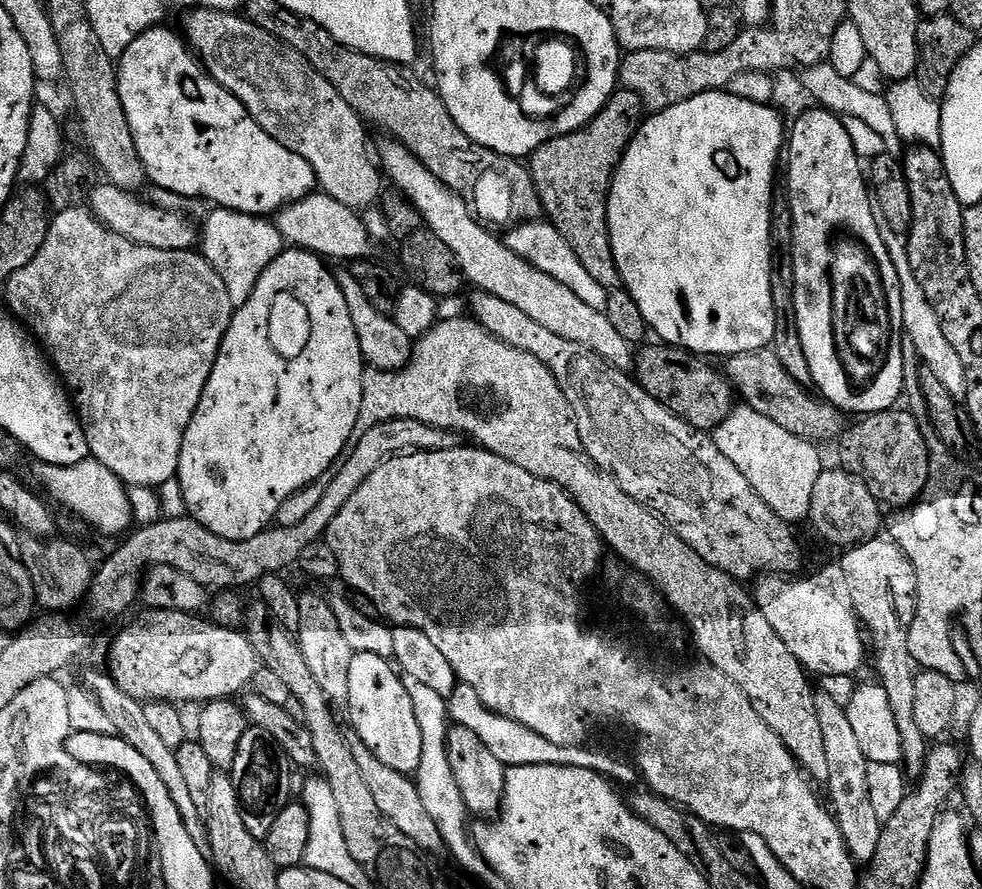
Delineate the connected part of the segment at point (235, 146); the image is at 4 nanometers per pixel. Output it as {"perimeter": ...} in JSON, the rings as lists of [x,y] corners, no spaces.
{"perimeter":[[[164,27],[151,28],[138,38],[134,38],[134,42],[130,42],[130,46],[118,61],[118,83],[122,106],[126,110],[126,118],[130,122],[134,142],[138,146],[138,158],[142,158],[142,166],[146,170],[149,181],[153,185],[156,183],[158,187],[165,188],[168,192],[173,192],[176,196],[189,196],[192,200],[209,200],[216,208],[228,208],[231,212],[241,212],[247,216],[261,218],[275,217],[276,213],[281,212],[286,206],[311,196],[313,192],[317,191],[316,175],[310,162],[306,162],[306,158],[286,150],[286,146],[282,146],[277,140],[270,138],[270,134],[266,134],[266,130],[262,130],[262,126],[258,126],[258,122],[254,122],[254,118],[248,113],[246,106],[242,106],[242,102],[238,102],[238,98],[234,98],[234,94],[230,94],[221,84],[214,82],[214,78],[205,72],[204,65],[196,59],[187,43],[179,35],[176,37],[170,29]]]}

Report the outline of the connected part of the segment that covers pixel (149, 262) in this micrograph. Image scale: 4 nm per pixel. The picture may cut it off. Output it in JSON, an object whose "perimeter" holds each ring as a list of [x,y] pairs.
{"perimeter":[[[68,207],[72,208],[58,213],[57,216],[55,213],[51,217],[46,242],[42,242],[42,250],[34,254],[34,262],[22,266],[18,274],[14,274],[6,281],[6,288],[8,288],[6,307],[13,317],[35,337],[53,369],[58,373],[76,409],[76,415],[80,417],[80,425],[86,434],[91,459],[106,466],[119,480],[124,481],[125,485],[156,490],[161,484],[177,479],[180,471],[184,432],[190,426],[190,418],[202,398],[202,390],[206,390],[206,382],[214,370],[218,350],[222,346],[224,335],[232,321],[234,305],[228,293],[228,284],[222,282],[214,266],[210,266],[208,259],[199,251],[171,252],[135,244],[128,238],[122,238],[122,234],[114,234],[114,230],[110,230],[101,220],[97,220],[87,207]]]}

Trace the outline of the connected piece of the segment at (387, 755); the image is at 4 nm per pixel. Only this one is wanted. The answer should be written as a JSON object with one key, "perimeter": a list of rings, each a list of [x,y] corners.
{"perimeter":[[[378,654],[353,655],[350,662],[350,694],[346,705],[355,739],[362,741],[390,770],[415,774],[422,761],[422,735],[406,694],[401,673]]]}

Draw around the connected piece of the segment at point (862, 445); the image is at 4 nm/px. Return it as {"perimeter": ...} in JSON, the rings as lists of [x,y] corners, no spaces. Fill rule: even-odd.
{"perimeter":[[[893,410],[891,412],[879,412],[873,416],[865,416],[855,421],[856,425],[849,427],[845,431],[842,439],[839,441],[840,447],[840,460],[842,468],[849,474],[856,476],[860,479],[866,487],[869,488],[870,494],[879,501],[881,505],[887,506],[889,504],[892,510],[903,510],[916,503],[921,496],[924,495],[924,487],[928,485],[928,447],[926,446],[926,438],[922,438],[922,430],[918,430],[918,422],[913,418],[907,410]]]}

